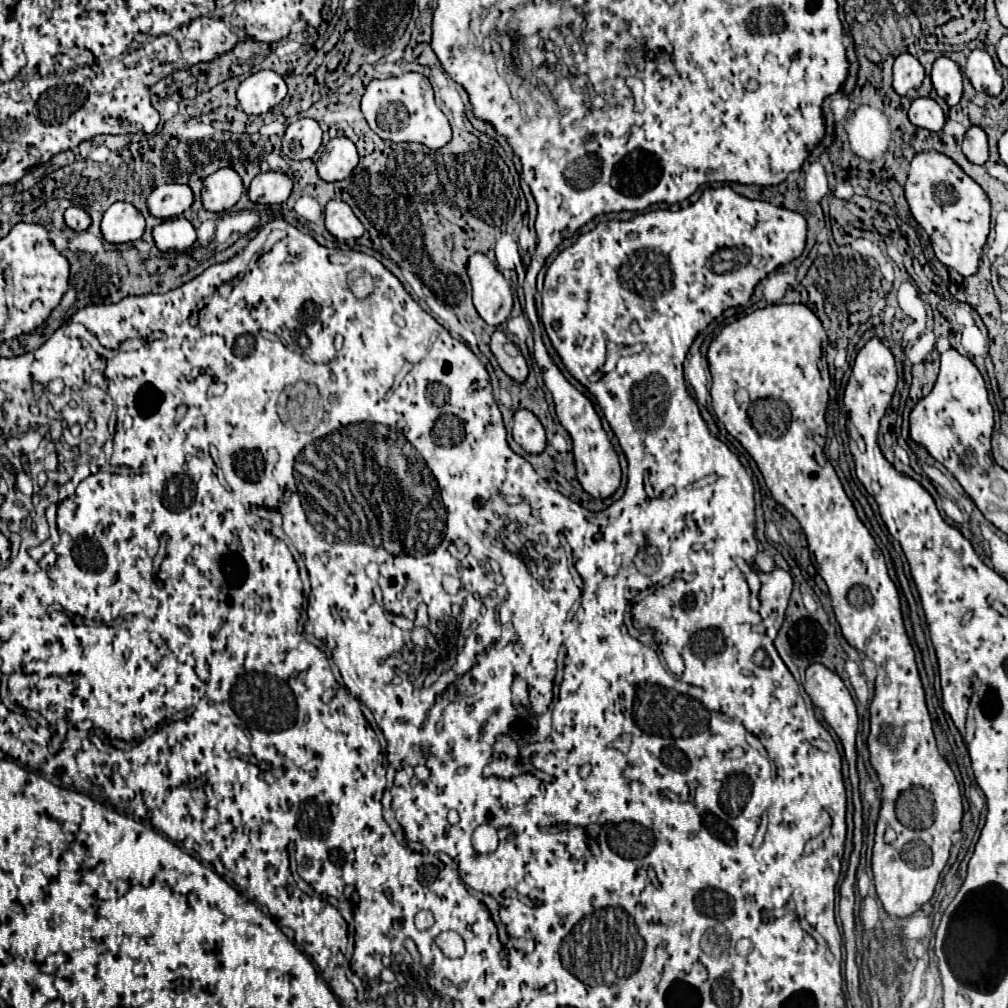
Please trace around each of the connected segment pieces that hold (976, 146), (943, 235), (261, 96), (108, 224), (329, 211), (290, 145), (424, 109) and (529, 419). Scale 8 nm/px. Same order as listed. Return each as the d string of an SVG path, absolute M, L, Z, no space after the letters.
M972 125L966 135L964 135L964 143L962 143L962 151L968 157L968 161L976 163L976 165L984 165L988 161L988 139L986 133Z
M922 151L910 161L904 195L912 217L928 233L936 257L964 277L976 273L980 253L990 231L990 201L984 189L948 155L938 151Z
M258 71L246 77L238 87L238 103L248 115L262 115L286 97L286 83L274 71Z
M118 201L104 213L102 233L110 243L136 241L144 233L144 217L132 203Z
M328 201L326 205L326 229L336 239L358 239L364 233L364 225L352 213L352 209L344 201Z
M314 119L290 123L282 137L282 153L294 161L310 159L322 145L322 129Z
M404 73L400 77L370 81L362 97L362 113L370 129L386 141L422 143L430 149L440 149L452 139L450 123L434 101L432 85L428 77L420 73Z
M528 409L514 411L514 441L528 453L542 453L546 447L546 433L538 417Z

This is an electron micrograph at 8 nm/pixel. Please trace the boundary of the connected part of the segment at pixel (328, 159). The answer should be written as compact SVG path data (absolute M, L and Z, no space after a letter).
M348 137L330 139L316 165L318 165L318 175L324 181L328 181L328 183L342 181L358 165L356 145Z

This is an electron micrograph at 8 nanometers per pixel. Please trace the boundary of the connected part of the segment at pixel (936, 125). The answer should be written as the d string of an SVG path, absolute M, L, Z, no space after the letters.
M918 97L912 101L908 109L908 119L922 129L940 131L944 127L944 111L940 105L930 97Z

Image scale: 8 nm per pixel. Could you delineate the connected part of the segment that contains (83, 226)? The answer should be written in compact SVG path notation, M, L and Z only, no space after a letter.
M70 207L70 209L66 209L64 219L66 219L68 227L74 229L74 231L86 231L86 229L90 227L90 223L92 223L90 215L88 215L84 209L80 209L80 207Z

